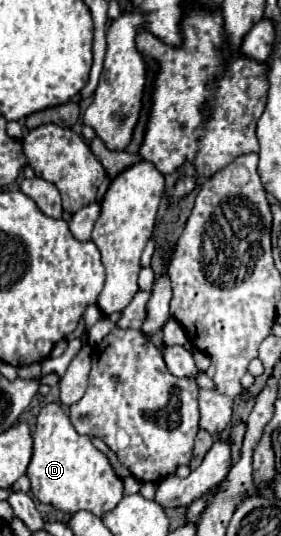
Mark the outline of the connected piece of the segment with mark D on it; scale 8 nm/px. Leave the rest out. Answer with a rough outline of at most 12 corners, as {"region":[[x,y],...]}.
{"region":[[58,403],[42,407],[28,465],[32,493],[96,517],[122,479]]}

